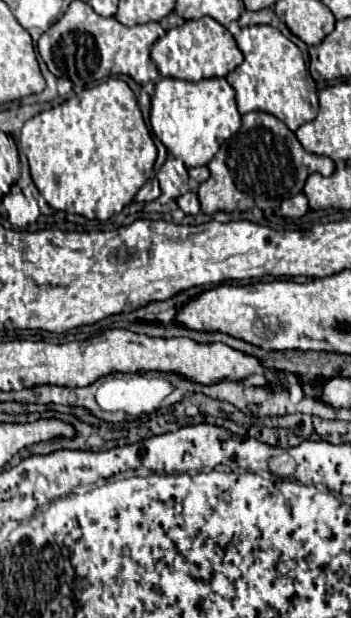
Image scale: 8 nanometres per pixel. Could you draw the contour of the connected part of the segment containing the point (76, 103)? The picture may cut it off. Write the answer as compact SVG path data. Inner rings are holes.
M111 78L95 88L45 110L21 130L21 148L29 158L31 178L45 202L89 220L107 220L133 202L137 190L153 176L157 148L143 122L131 88Z

